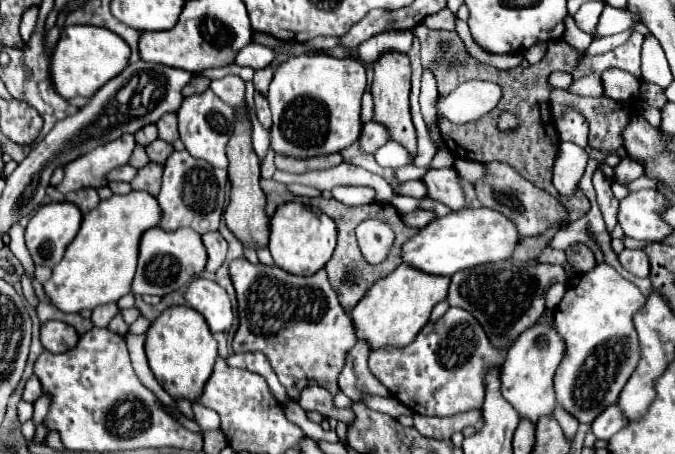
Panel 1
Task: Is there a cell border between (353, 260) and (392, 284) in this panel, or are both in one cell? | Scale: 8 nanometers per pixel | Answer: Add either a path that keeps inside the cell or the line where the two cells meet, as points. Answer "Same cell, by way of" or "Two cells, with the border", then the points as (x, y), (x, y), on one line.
Two cells, with the border (351, 312), (375, 281), (386, 277), (391, 271), (394, 271), (402, 264)

